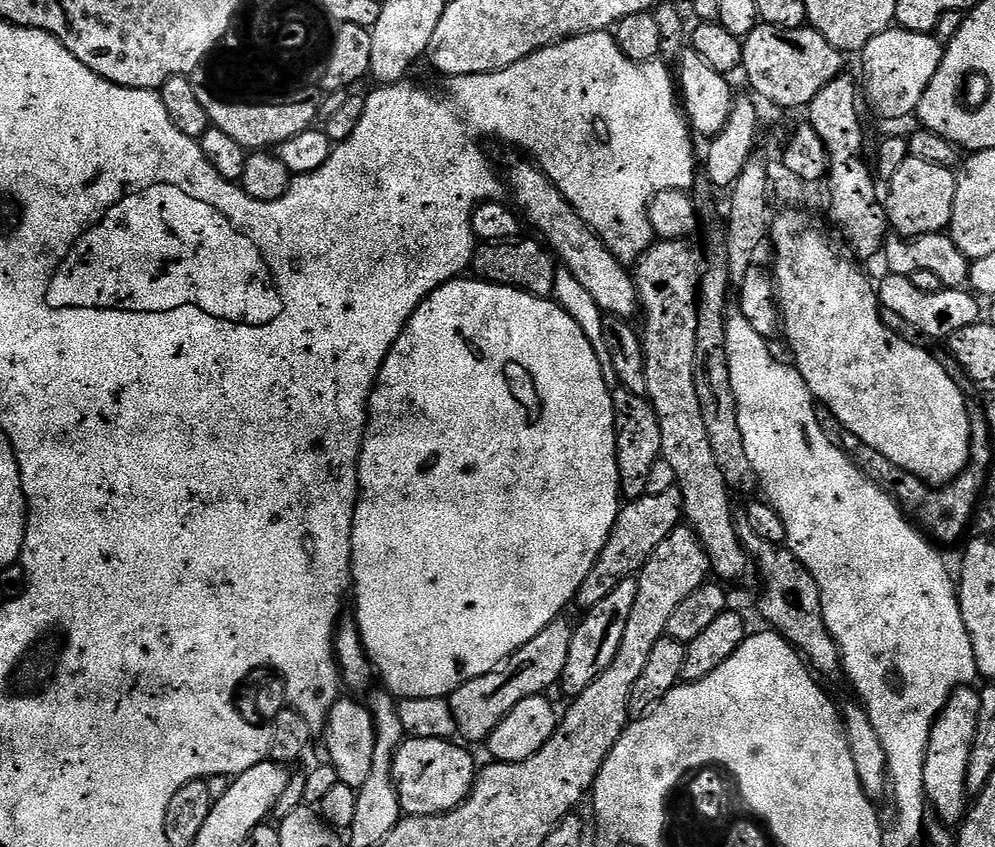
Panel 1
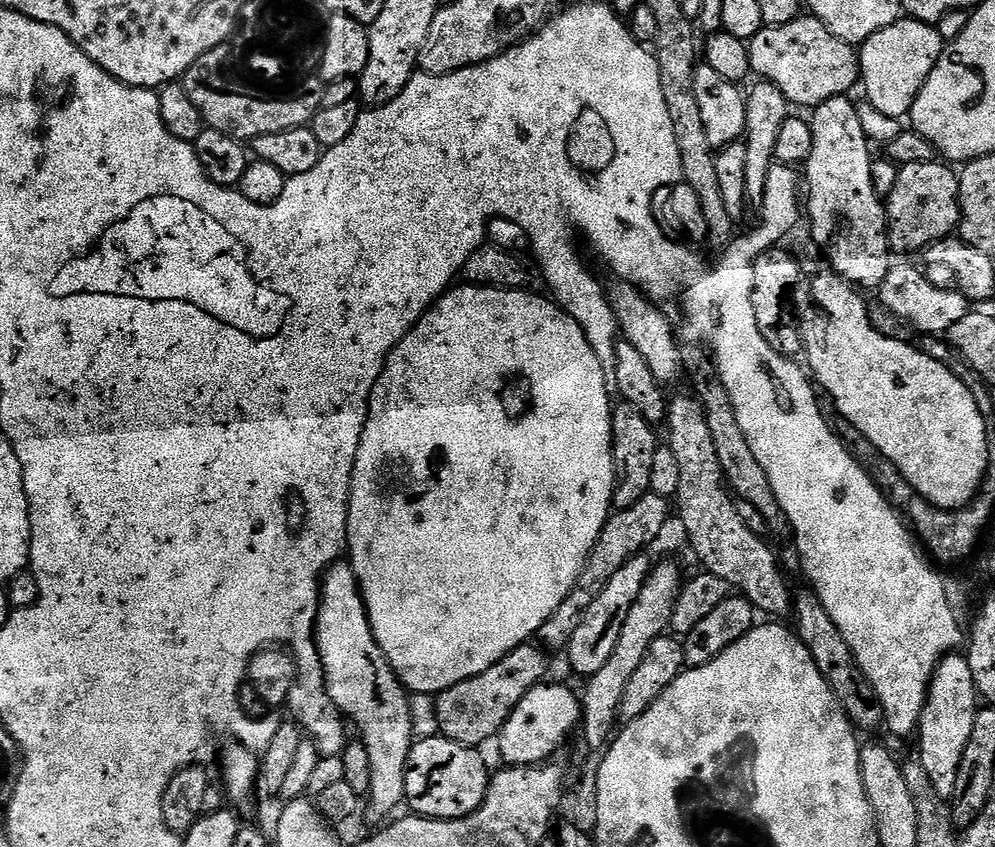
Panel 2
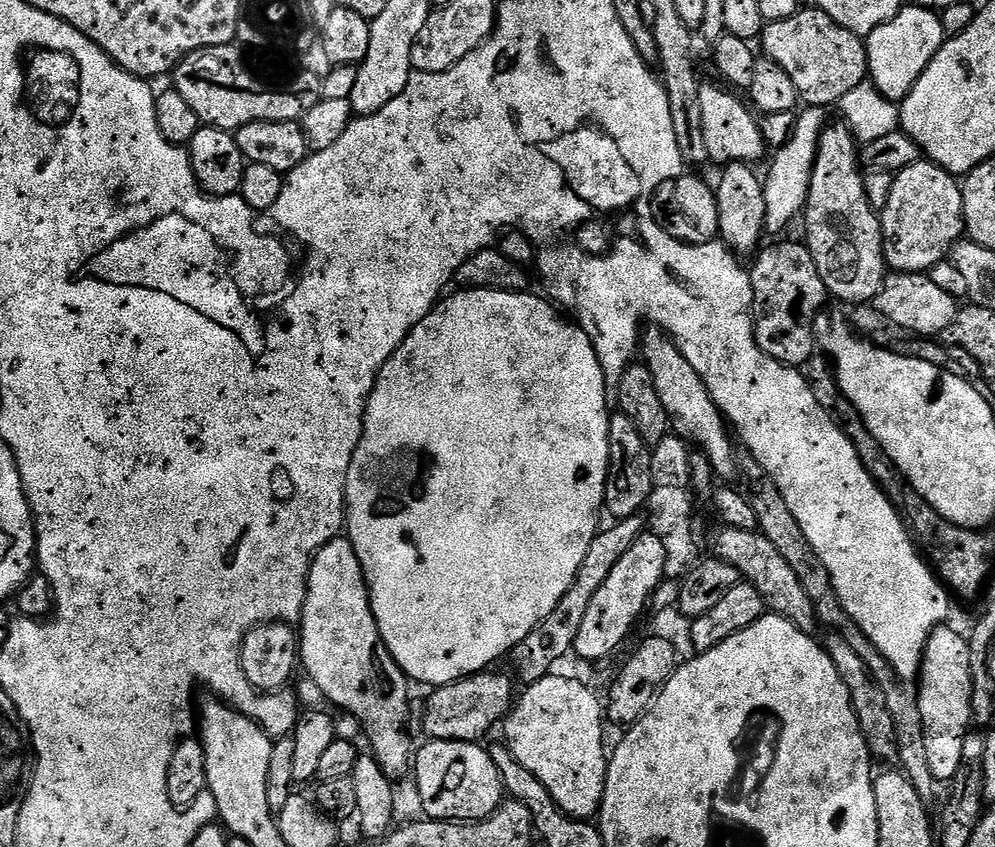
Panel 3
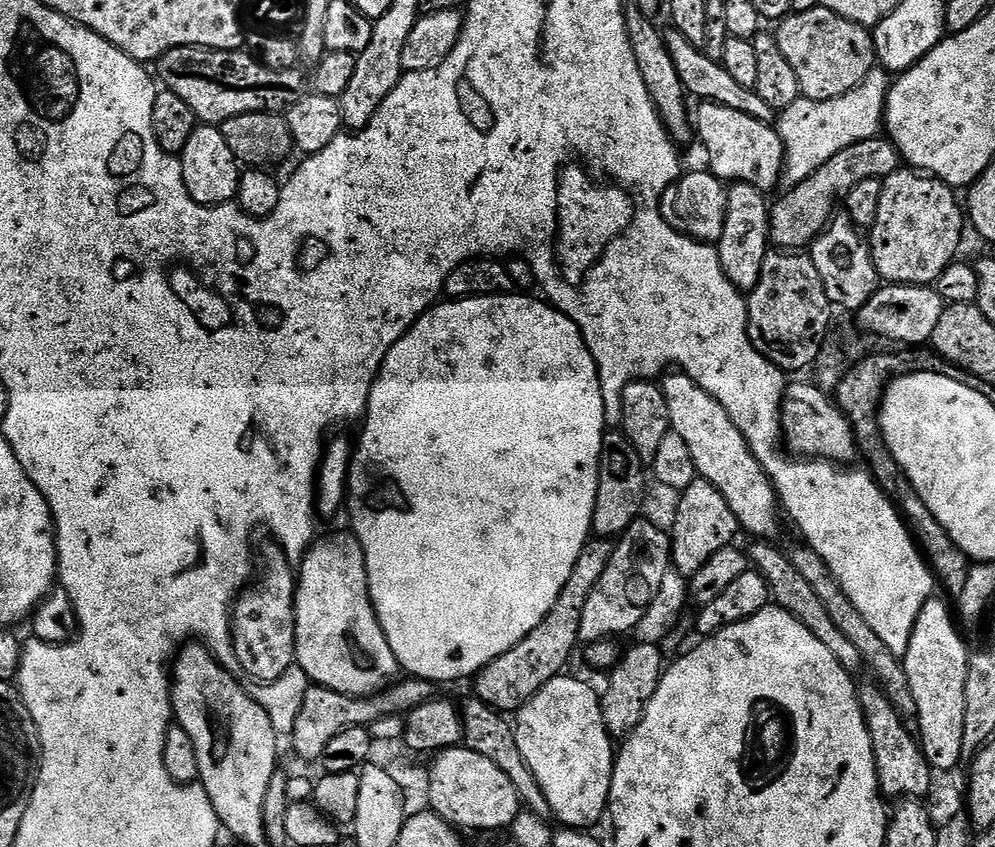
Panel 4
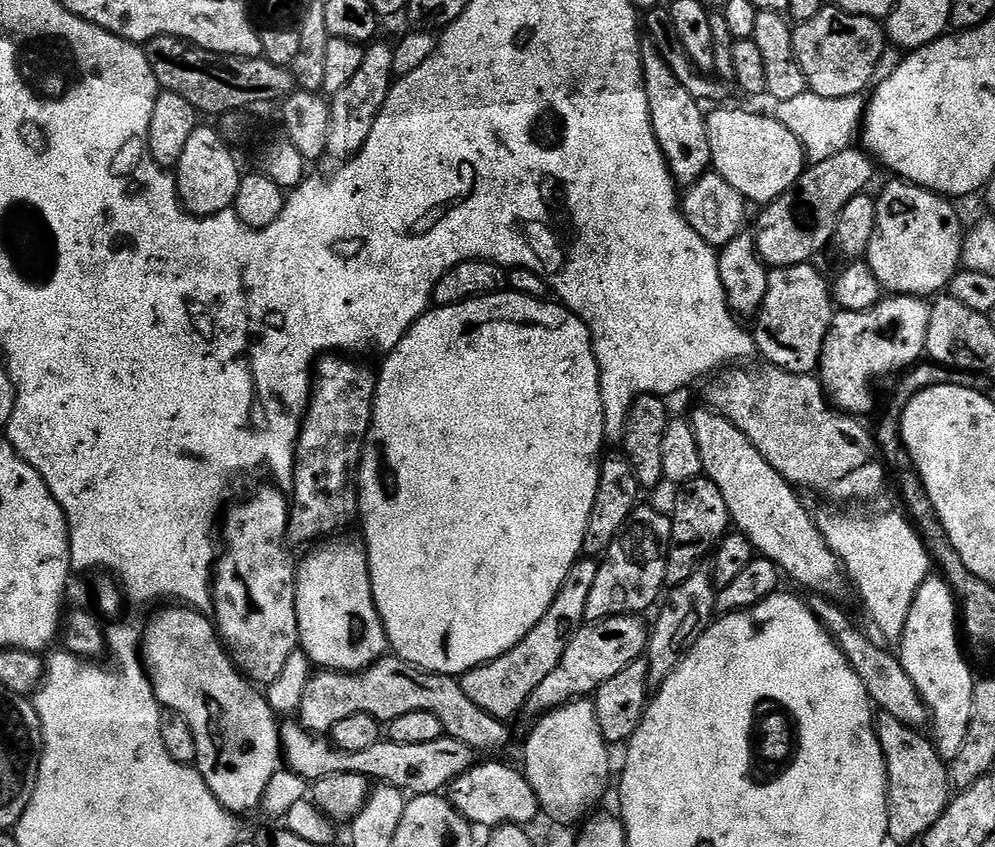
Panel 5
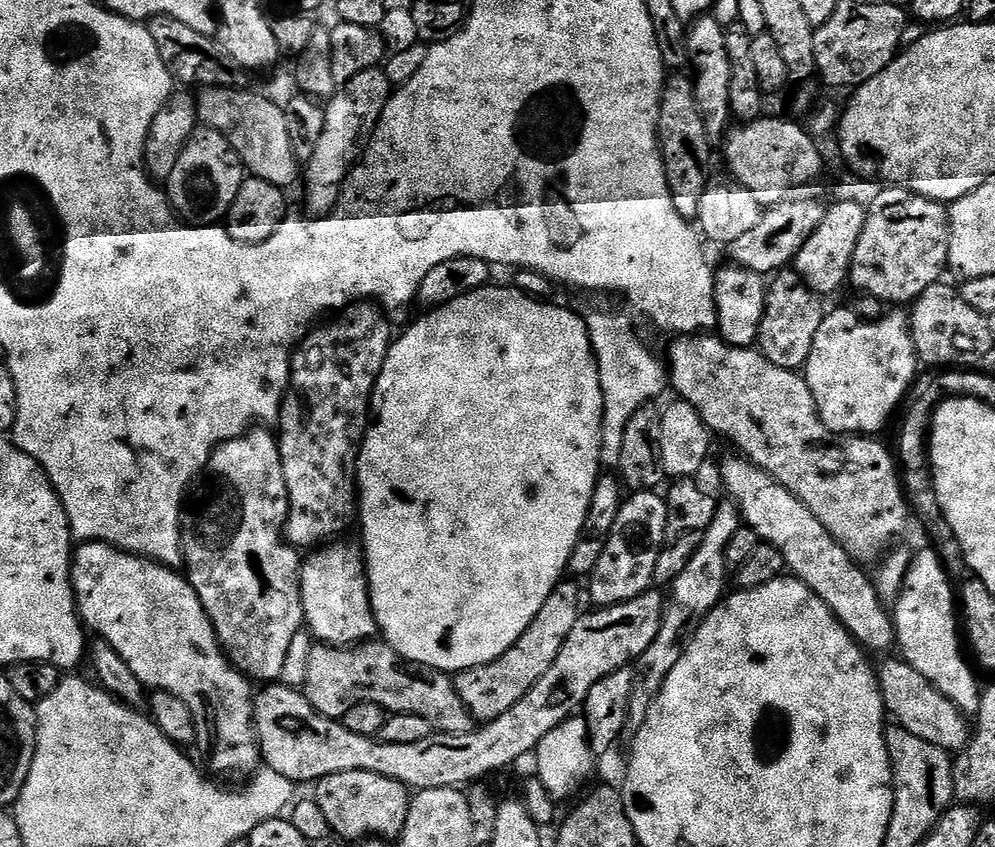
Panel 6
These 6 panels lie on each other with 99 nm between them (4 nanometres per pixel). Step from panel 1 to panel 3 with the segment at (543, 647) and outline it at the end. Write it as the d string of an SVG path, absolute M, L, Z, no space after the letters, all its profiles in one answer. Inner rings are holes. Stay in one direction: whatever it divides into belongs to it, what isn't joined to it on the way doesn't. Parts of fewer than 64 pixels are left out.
M485 670L475 676L433 687L429 691L432 693L424 700L423 735L428 740L483 741L483 736L507 717L514 704L513 677L495 676L494 673Z

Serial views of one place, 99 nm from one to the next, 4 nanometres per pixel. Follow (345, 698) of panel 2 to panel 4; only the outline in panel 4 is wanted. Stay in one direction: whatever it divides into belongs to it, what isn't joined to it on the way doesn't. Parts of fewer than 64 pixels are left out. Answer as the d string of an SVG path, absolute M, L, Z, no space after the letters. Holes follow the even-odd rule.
M348 530L336 532L333 536L323 536L304 553L298 564L296 664L308 675L313 685L329 688L343 696L371 698L393 683L401 675L402 669L376 617L376 608L368 589L366 558L358 538Z

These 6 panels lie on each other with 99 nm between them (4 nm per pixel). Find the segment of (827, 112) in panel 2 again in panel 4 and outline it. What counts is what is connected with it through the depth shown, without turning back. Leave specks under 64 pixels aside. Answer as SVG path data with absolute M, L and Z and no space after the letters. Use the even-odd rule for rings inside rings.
M840 212L833 217L823 234L812 244L810 255L833 307L842 306L859 312L881 285L881 278L873 264L871 245L847 213Z

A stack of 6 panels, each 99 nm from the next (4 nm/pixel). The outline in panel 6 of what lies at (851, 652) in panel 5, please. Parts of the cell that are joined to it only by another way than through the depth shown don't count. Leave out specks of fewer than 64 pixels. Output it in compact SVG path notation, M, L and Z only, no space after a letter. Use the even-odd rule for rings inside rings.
M902 658L884 660L876 668L876 681L880 683L880 693L885 713L892 716L899 727L910 730L910 734L922 738L922 742L930 742L930 746L938 746L949 754L959 754L972 739L973 729L970 720L961 712L950 698L941 694L929 680L922 678L914 666L910 666Z

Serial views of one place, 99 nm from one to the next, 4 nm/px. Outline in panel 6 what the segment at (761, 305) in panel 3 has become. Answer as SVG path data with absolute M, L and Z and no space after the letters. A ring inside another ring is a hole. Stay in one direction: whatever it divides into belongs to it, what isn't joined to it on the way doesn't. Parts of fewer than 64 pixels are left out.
M781 270L771 277L764 293L764 313L758 329L758 351L779 368L800 370L811 361L818 326L826 315L825 301L804 285L794 270Z

